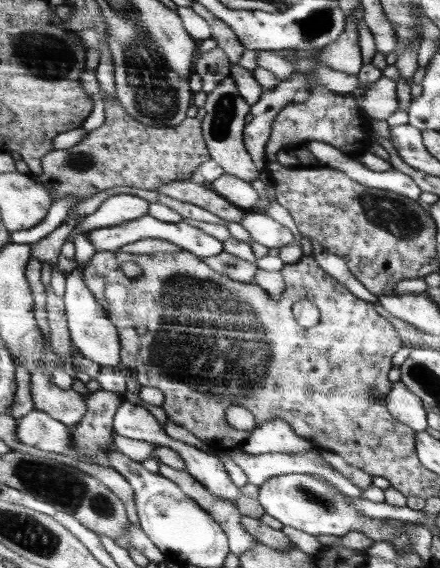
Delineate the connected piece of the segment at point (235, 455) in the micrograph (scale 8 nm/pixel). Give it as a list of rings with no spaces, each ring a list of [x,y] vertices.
[[[235,449],[231,452],[222,452],[223,454],[228,454],[237,466],[245,472],[248,478],[248,482],[261,486],[269,478],[273,476],[281,476],[282,474],[316,474],[324,480],[328,480],[330,484],[334,484],[342,494],[350,496],[351,498],[360,498],[362,490],[354,485],[344,474],[341,474],[335,467],[328,465],[326,460],[323,460],[317,453],[297,453],[297,454],[287,454],[282,452],[276,453],[265,453],[264,455],[252,455],[245,452],[243,449]]]

